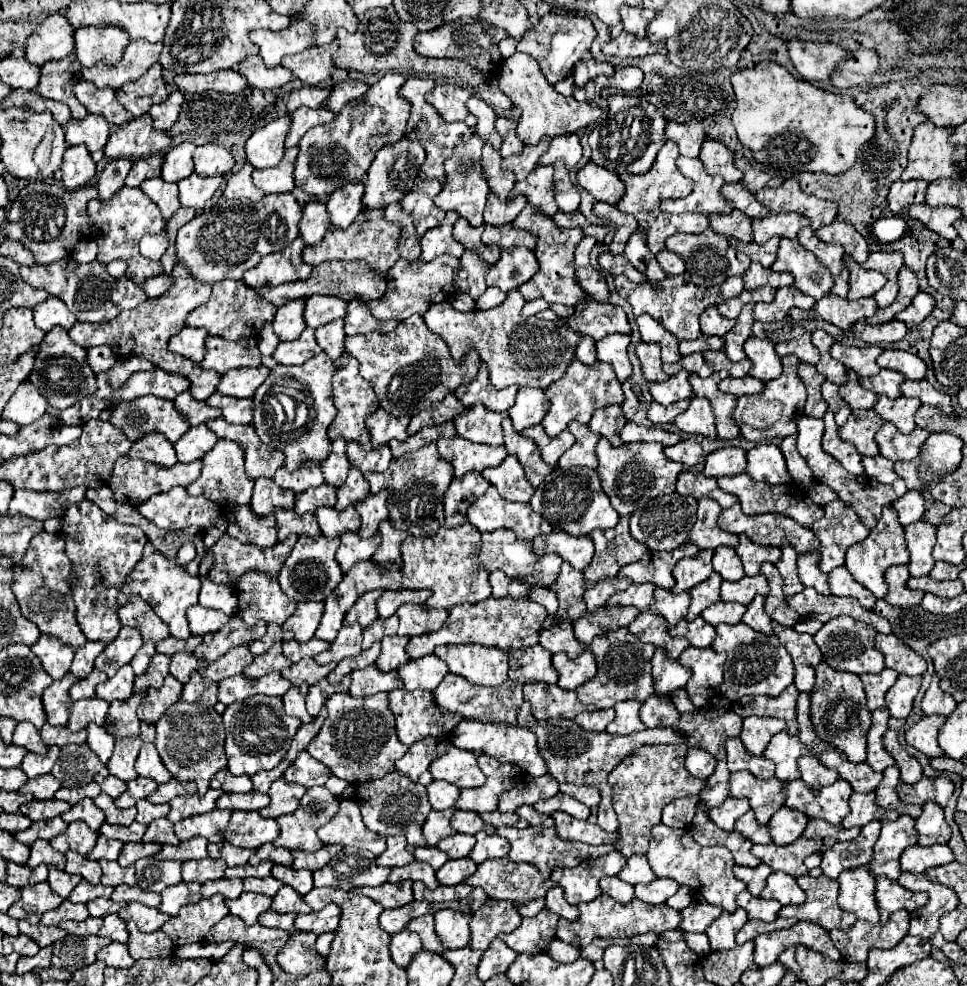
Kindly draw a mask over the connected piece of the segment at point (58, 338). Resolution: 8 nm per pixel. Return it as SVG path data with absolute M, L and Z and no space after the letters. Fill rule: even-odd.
M53 327L45 335L43 343L37 349L35 365L33 365L33 371L29 373L27 381L33 383L35 387L39 387L41 395L47 397L49 405L57 407L57 409L67 409L67 407L79 403L81 399L95 395L95 391L97 391L97 379L89 367L87 351L83 347L79 347L77 343L73 343L71 337L67 335L67 331L63 331L61 327Z

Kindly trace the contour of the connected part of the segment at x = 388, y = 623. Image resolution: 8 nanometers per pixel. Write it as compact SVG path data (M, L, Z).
M393 615L389 619L377 619L371 627L363 629L363 643L361 649L369 649L375 641L381 641L381 637L385 635L397 635L397 627L399 627L399 617Z

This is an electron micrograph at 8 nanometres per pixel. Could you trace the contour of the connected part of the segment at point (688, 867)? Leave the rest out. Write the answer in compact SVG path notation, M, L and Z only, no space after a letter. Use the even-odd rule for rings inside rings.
M657 825L651 829L651 843L647 853L649 865L653 873L663 879L675 879L681 885L687 885L695 891L699 891L711 905L721 907L727 913L733 913L737 909L735 897L747 889L747 885L733 875L733 857L727 847L701 847L693 841L693 835L689 829L671 829L665 825Z

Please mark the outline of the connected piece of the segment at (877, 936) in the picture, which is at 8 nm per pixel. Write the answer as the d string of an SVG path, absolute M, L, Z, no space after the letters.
M895 911L889 917L887 925L871 925L871 923L857 921L847 931L831 931L831 941L835 943L835 947L843 955L845 963L865 963L867 953L873 947L877 947L877 949L893 949L893 947L897 947L901 943L901 939L907 935L907 931L909 931L909 913L907 911Z

